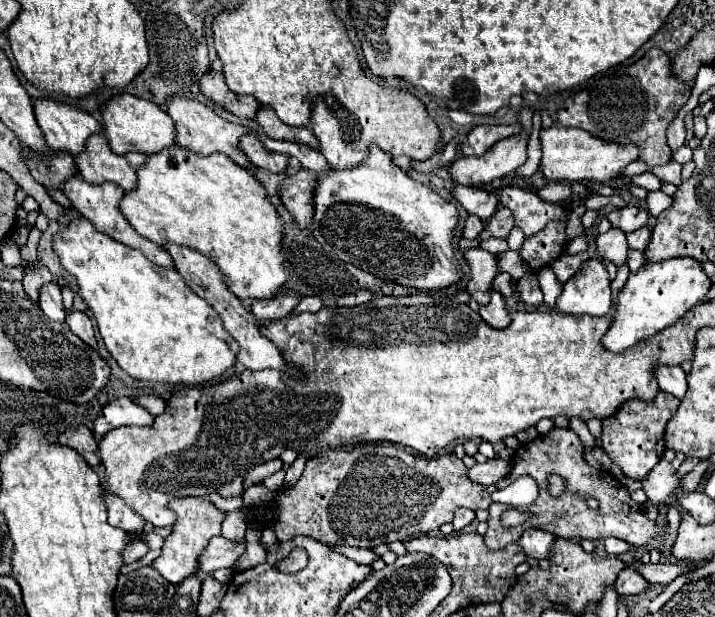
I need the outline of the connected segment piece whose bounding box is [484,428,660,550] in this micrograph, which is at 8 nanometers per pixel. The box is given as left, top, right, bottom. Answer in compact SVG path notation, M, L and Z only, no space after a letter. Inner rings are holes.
M554 428L552 432L548 432L546 436L538 436L534 438L530 444L524 444L516 450L516 462L522 468L520 472L508 474L502 480L498 480L498 488L504 488L508 484L512 484L518 476L532 476L538 484L538 498L542 500L542 506L534 506L528 508L532 510L534 516L530 522L516 526L516 528L504 528L498 520L498 516L508 508L504 504L490 504L490 518L488 518L488 532L484 536L484 542L488 548L498 550L504 548L510 542L516 542L524 530L528 530L530 526L534 528L542 528L552 532L558 538L592 538L592 540L604 540L604 538L620 538L624 542L628 542L632 548L640 550L640 548L650 548L652 538L656 538L660 524L656 520L646 518L646 512L640 504L636 504L630 498L628 488L618 482L610 472L606 470L592 470L584 460L582 460L582 452L584 446L578 440L578 436L574 436L574 432L570 428ZM550 474L560 474L568 486L566 492L560 498L552 498L546 492L548 486L548 476ZM594 496L600 502L598 510L590 510L586 506L586 498Z

